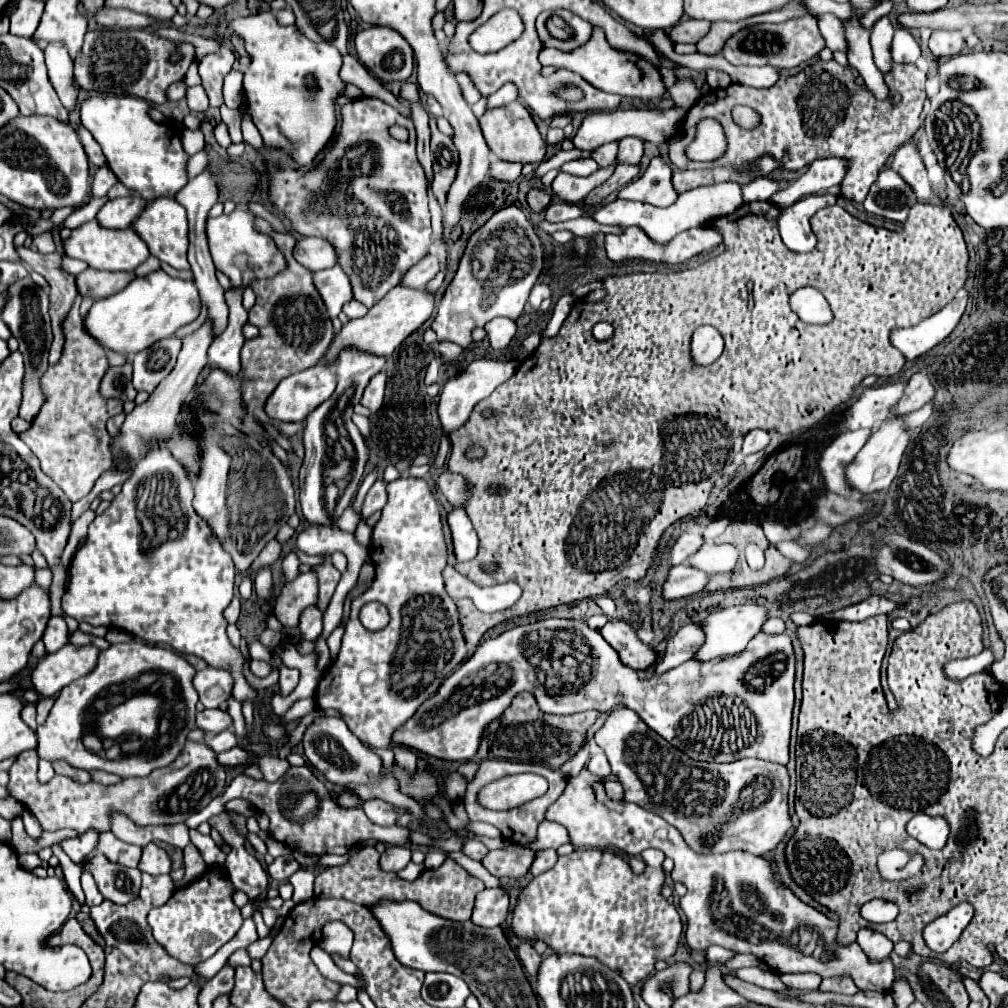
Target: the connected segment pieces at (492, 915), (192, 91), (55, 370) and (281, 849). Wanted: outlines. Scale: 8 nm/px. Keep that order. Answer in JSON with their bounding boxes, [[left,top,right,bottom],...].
[[471,888,509,928],[186,85,209,112],[19,296,123,502],[267,838,291,858]]

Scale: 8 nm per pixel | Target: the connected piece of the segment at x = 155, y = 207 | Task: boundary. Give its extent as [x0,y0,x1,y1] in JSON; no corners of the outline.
[131,198,189,270]

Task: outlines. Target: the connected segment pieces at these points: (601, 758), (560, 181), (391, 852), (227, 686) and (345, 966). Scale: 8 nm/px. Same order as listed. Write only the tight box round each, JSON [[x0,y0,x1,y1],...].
[[587,750,611,782],[551,168,613,202],[379,846,411,872],[193,668,233,708],[332,955,365,989]]

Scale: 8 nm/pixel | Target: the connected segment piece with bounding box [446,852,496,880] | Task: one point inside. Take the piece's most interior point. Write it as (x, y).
(475, 868)

